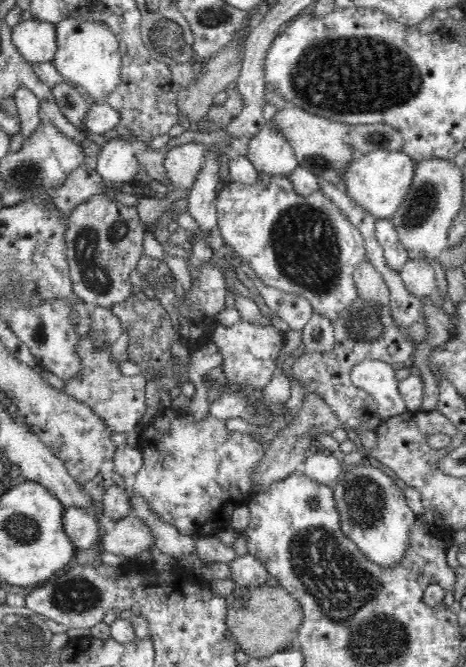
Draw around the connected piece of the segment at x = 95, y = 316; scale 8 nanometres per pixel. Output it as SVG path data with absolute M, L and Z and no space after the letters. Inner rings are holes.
M103 306L91 308L89 319L87 336L92 345L96 349L110 349L122 334L120 319L109 308Z

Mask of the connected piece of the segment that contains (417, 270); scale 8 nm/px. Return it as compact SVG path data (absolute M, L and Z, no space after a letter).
M409 260L399 272L406 289L416 298L430 297L435 291L434 268L425 260Z

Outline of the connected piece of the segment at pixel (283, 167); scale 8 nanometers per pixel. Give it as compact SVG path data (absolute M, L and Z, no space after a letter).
M265 125L251 136L247 145L248 160L259 173L287 176L299 167L294 149L288 139L280 133L280 129Z

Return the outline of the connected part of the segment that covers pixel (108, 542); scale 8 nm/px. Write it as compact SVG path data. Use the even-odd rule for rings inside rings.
M128 514L125 518L116 521L113 530L102 534L98 544L100 549L94 558L100 560L103 552L110 552L120 555L123 559L126 556L131 559L154 544L149 527L132 514Z

